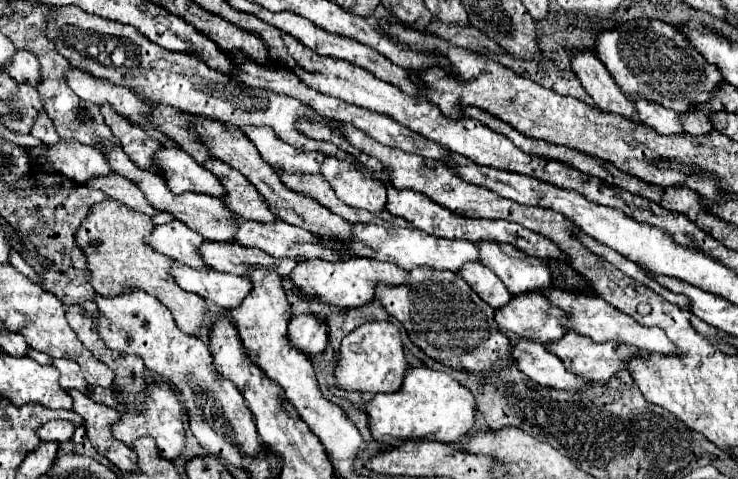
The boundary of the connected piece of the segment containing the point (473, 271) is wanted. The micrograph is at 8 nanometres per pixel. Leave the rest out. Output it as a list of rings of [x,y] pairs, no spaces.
[[[481,262],[477,264],[465,264],[465,268],[459,272],[459,276],[471,286],[473,292],[479,294],[483,302],[487,302],[493,308],[501,308],[511,300],[509,290],[505,284]]]

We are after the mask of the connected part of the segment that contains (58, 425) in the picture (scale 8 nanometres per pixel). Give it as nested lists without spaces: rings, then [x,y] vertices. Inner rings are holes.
[[[53,420],[43,424],[41,428],[37,428],[37,436],[41,436],[41,440],[49,440],[49,442],[67,442],[73,436],[75,426],[67,420]]]

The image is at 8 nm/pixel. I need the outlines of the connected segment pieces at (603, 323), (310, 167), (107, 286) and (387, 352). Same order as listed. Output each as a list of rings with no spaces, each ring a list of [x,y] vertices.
[[[545,288],[543,292],[549,302],[557,308],[561,308],[565,312],[565,316],[569,316],[569,328],[583,334],[583,336],[589,336],[593,340],[619,340],[619,342],[625,342],[629,346],[637,346],[637,348],[643,348],[643,350],[653,350],[653,352],[661,352],[661,354],[673,354],[677,348],[675,344],[671,344],[671,340],[665,336],[665,332],[661,332],[661,328],[645,328],[641,326],[639,322],[635,322],[631,316],[623,314],[621,310],[609,306],[605,300],[597,298],[597,296],[587,296],[587,294],[575,294],[575,292],[569,292],[569,290],[561,290],[561,288]]]
[[[241,128],[241,132],[257,146],[261,158],[273,168],[287,172],[319,174],[325,158],[321,150],[299,150],[279,140],[273,128]]]
[[[111,198],[95,204],[75,234],[75,242],[87,258],[87,268],[91,272],[89,282],[93,290],[101,296],[117,296],[125,286],[137,286],[155,296],[173,314],[179,330],[187,334],[197,334],[199,328],[207,324],[205,300],[201,296],[181,290],[177,282],[169,276],[169,264],[173,264],[173,260],[161,256],[161,252],[145,244],[143,238],[149,236],[153,228],[155,224],[151,222],[151,216],[117,204]]]
[[[367,322],[347,334],[341,342],[339,360],[335,368],[335,386],[341,390],[359,392],[397,392],[403,384],[403,374],[407,370],[405,352],[401,344],[401,334],[393,322]]]

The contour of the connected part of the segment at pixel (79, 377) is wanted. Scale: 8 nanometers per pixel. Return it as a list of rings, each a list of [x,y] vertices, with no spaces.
[[[53,360],[51,362],[59,370],[59,384],[61,388],[75,388],[79,392],[87,392],[87,382],[79,370],[79,364],[73,360]]]

